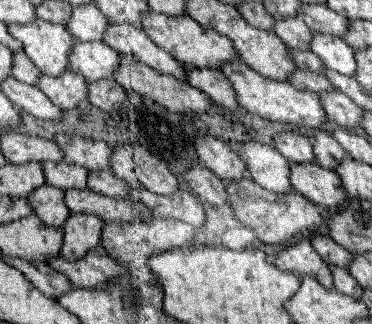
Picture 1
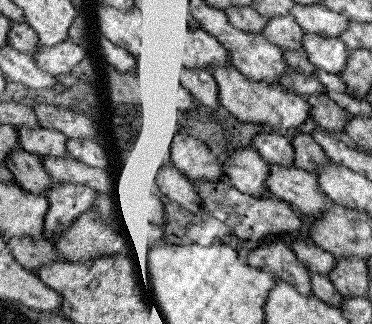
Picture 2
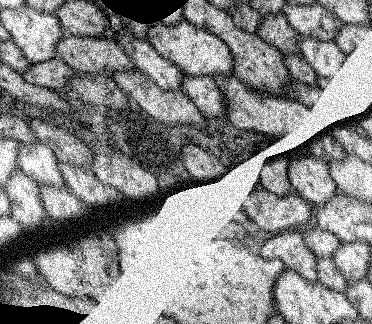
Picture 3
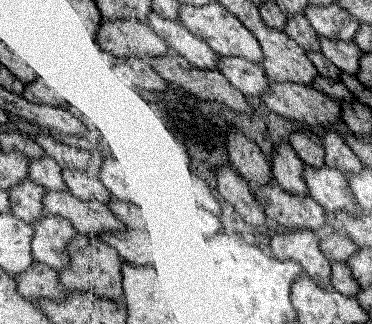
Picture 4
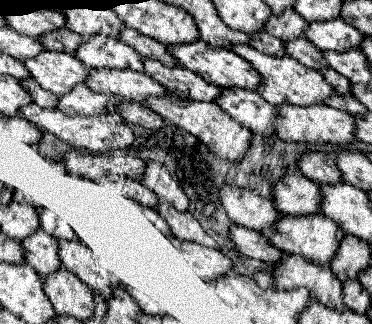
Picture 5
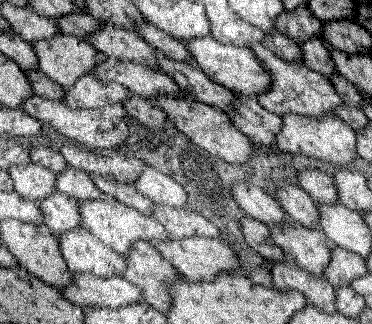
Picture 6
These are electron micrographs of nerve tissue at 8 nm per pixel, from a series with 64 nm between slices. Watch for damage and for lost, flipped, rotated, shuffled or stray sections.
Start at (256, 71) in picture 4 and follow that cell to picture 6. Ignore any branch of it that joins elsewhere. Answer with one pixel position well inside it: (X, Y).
(261, 127)

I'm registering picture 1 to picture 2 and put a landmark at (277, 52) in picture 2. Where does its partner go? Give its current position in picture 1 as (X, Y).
(294, 57)

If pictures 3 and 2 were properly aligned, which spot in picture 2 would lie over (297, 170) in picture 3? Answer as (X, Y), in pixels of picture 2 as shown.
(288, 185)

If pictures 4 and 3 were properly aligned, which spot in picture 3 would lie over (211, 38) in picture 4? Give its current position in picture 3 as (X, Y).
(187, 63)

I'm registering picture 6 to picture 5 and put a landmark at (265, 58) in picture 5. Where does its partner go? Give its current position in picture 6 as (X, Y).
(268, 52)

